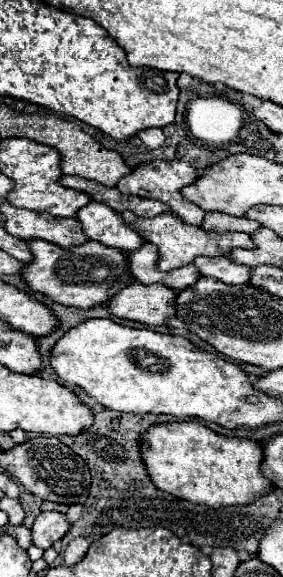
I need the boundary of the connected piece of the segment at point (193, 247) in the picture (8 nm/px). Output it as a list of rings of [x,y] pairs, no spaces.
[[[122,212],[120,216],[146,242],[156,244],[156,248],[158,248],[158,268],[162,268],[162,270],[174,270],[174,268],[186,266],[196,256],[224,256],[228,252],[228,248],[230,250],[232,248],[252,248],[252,240],[250,240],[248,234],[242,234],[242,232],[224,232],[224,234],[212,232],[210,234],[210,232],[198,228],[198,226],[184,224],[172,212],[164,212],[164,214],[158,214],[158,216],[148,218],[148,220],[146,218],[138,218],[132,212]]]

